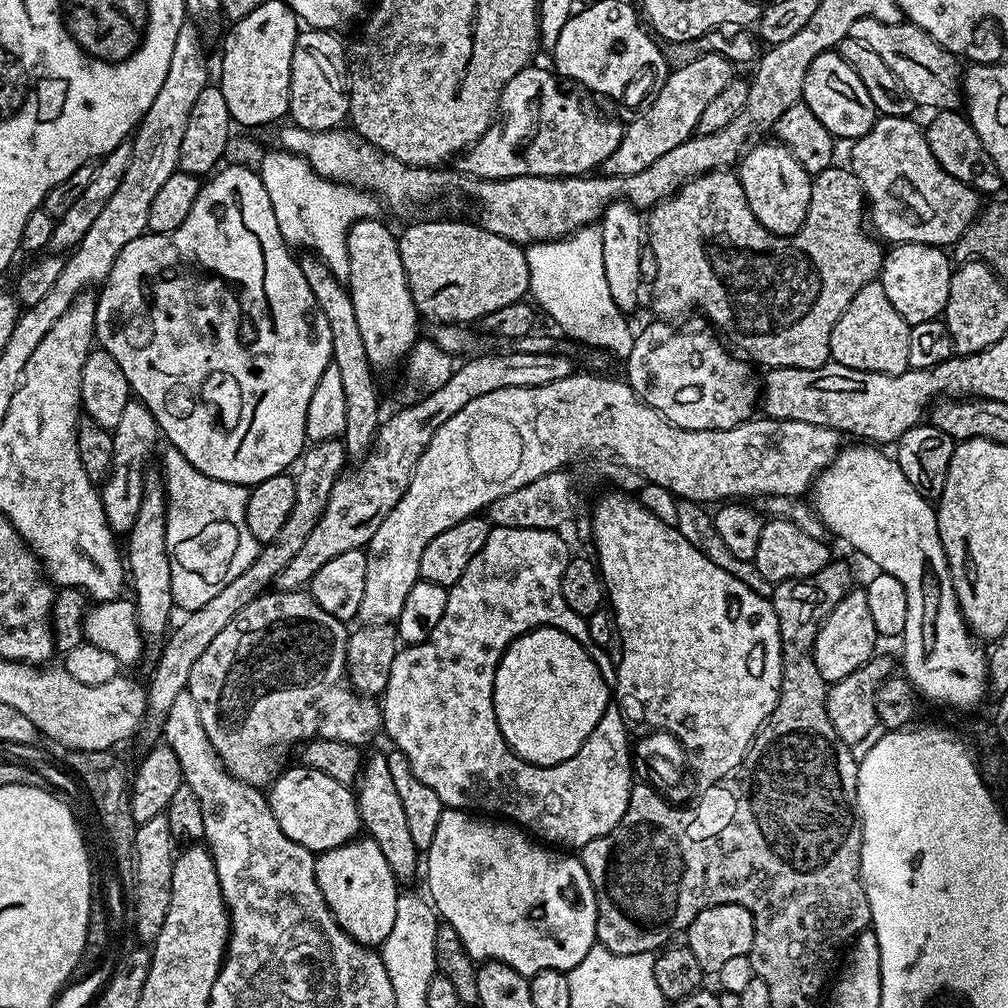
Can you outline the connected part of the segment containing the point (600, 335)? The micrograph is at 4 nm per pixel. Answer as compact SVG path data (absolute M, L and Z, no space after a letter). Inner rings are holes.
M599 227L580 228L561 240L543 240L541 244L527 245L524 253L530 270L530 296L539 311L543 315L545 312L561 328L559 331L573 341L581 340L581 345L603 348L612 354L617 352L620 358L627 358L632 349L634 328L632 332L631 326L624 324L625 313L614 306L614 298L610 298L606 270L602 266Z

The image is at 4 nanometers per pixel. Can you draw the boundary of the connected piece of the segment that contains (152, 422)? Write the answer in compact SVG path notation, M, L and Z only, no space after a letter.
M129 398L126 407L122 410L122 418L118 426L111 429L114 442L114 458L112 469L108 471L108 478L99 489L100 501L108 519L108 525L113 533L127 534L134 526L134 518L138 518L138 506L142 506L144 497L144 459L156 448L156 439L161 439L162 433L154 414L141 400Z

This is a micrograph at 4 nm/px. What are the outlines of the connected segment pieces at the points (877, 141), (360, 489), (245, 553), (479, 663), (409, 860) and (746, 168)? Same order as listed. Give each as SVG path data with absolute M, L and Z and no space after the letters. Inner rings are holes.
M907 116L877 118L870 126L870 130L851 145L850 167L866 197L871 231L881 241L889 240L887 243L892 246L898 244L929 244L935 248L952 246L974 222L982 207L982 196L971 184L964 184L958 178L946 174L946 170L942 170L938 158L930 154L930 146L924 137L924 128L916 125L914 121L915 119Z
M488 350L457 363L450 379L438 386L438 390L423 393L413 404L398 409L389 420L387 417L378 428L367 455L353 463L356 464L353 468L351 465L340 473L334 482L334 490L330 490L330 502L326 502L326 510L322 510L318 526L314 526L310 538L306 538L302 550L298 550L290 566L278 574L275 587L282 592L303 589L312 581L314 574L330 562L330 558L338 558L338 554L346 554L346 550L363 549L368 545L378 526L382 526L382 518L386 518L386 514L398 506L398 498L406 494L406 486L410 486L410 478L414 474L414 466L418 466L418 458L422 458L422 450L430 446L430 438L434 438L438 426L442 426L446 418L454 418L462 406L474 402L474 398L482 398L482 394L494 394L494 390L547 386L550 382L558 382L558 378L573 375L572 362L574 364L572 356Z
M168 446L165 449L162 483L164 485L164 498L168 502L166 506L166 550L170 558L172 603L177 609L184 608L185 613L190 613L198 610L198 606L206 606L206 602L210 602L210 598L214 598L214 594L218 594L223 588L230 586L230 582L234 582L234 578L238 578L238 574L242 574L242 570L246 570L254 562L254 558L258 555L262 546L254 538L254 534L250 534L250 526L246 526L246 502L248 501L249 489L243 484L231 484L230 482L210 478L206 474L202 474L199 469L190 466L188 459L177 448Z
M493 527L489 531L486 546L482 546L482 550L478 550L478 554L474 554L470 566L466 566L466 574L462 574L462 578L458 578L458 582L448 589L446 614L442 614L438 626L434 626L434 634L430 634L430 638L426 642L410 644L401 647L397 651L394 666L390 666L390 682L386 682L386 690L382 694L382 732L385 737L388 735L396 743L393 744L395 751L406 754L406 758L410 762L410 770L414 770L414 774L418 774L418 778L422 778L422 782L426 782L426 786L430 786L430 790L434 790L434 794L438 794L438 798L444 803L445 808L462 808L471 810L476 814L487 814L492 818L503 818L505 821L527 830L533 837L543 838L549 845L563 846L568 850L579 850L584 847L586 842L614 830L614 826L618 826L618 822L622 822L622 814L626 814L626 806L630 802L630 794L634 783L634 777L632 777L634 756L630 751L630 740L628 744L630 728L624 719L624 715L620 712L619 707L609 706L602 714L602 718L599 718L594 730L591 730L589 737L583 742L580 752L561 764L536 767L533 764L528 764L522 757L516 756L508 747L507 742L504 741L502 734L499 732L498 722L495 720L495 706L492 701L494 698L495 671L498 670L499 660L502 658L504 651L520 635L540 627L556 627L558 630L570 634L571 638L584 645L590 658L594 660L598 670L601 671L602 678L609 682L615 681L616 666L611 664L607 654L590 638L587 619L574 614L574 610L570 610L570 606L566 606L566 598L562 598L562 574L568 565L570 551L568 552L568 544L560 535L559 531L551 528Z
M382 751L369 755L364 761L364 767L360 773L358 781L358 791L355 793L356 805L360 811L360 823L363 831L369 832L371 843L382 850L382 855L386 858L386 866L396 876L397 881L404 882L416 872L416 867L421 867L422 852L414 846L414 841L410 834L406 814L402 807L402 802L398 798L398 789L394 786L394 781L390 775L388 757Z
M753 143L738 161L738 175L742 190L746 194L746 202L754 218L758 218L758 222L762 222L766 230L779 236L793 236L802 226L802 222L806 222L806 210L810 206L812 193L812 177L808 175L802 162L798 162L794 154L790 154L785 144L760 143Z

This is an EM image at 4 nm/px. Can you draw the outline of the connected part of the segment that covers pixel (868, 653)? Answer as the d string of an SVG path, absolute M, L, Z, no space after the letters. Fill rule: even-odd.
M853 587L820 624L812 647L818 674L822 674L822 678L828 681L829 685L837 684L842 678L846 678L846 674L854 674L854 670L858 670L872 659L877 651L876 643L878 643L876 627L870 614L870 605L866 602L864 588Z

